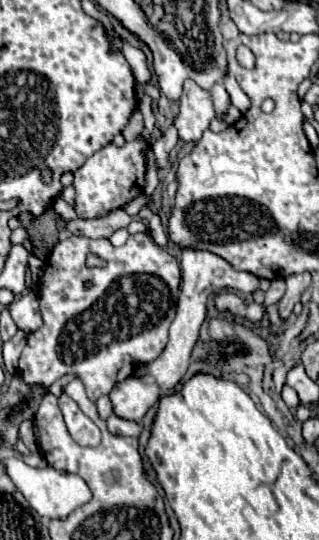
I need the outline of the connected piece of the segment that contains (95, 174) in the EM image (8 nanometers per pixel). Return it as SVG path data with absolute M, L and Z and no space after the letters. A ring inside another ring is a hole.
M142 99L144 105L144 135L138 141L128 141L124 147L106 145L98 153L94 153L76 173L74 173L74 189L76 189L76 213L82 219L94 219L106 215L114 209L120 209L130 199L144 193L144 175L146 175L146 159L144 151L148 147L148 139L154 127L154 113L152 113L152 99Z

